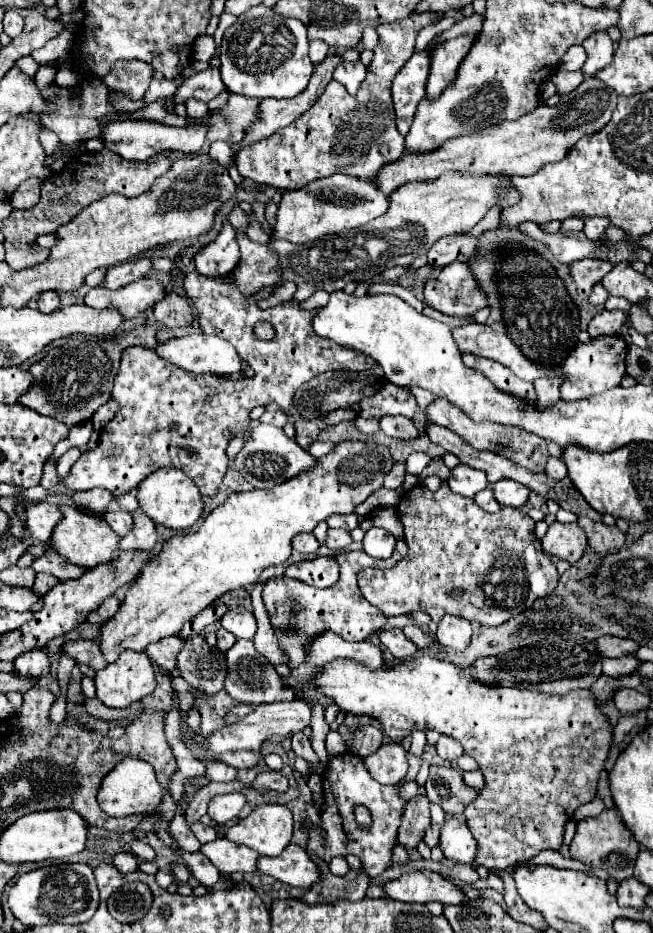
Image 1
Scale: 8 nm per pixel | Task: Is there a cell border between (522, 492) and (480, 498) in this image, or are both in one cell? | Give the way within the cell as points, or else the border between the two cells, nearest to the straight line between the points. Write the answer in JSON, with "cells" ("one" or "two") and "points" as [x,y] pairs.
{"cells":"two","points":[[490,486],[493,490],[494,498],[496,498],[498,504],[501,504],[501,507]]}

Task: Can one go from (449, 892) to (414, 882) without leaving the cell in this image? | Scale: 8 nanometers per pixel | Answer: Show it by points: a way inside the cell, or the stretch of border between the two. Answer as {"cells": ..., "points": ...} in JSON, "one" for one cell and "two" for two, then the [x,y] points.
{"cells":"one","points":[[430,891]]}

